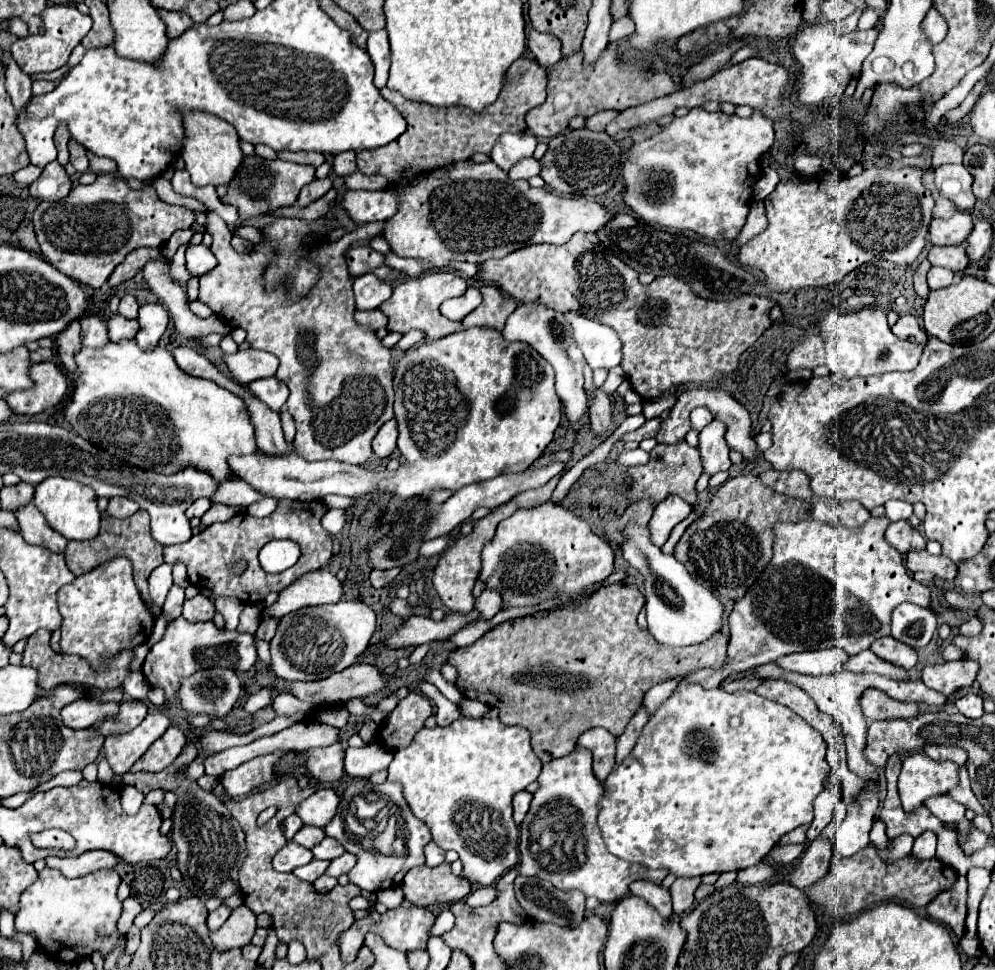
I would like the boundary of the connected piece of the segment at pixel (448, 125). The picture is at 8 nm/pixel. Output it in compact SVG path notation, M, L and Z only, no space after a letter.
M518 58L506 72L504 86L502 86L498 100L492 102L482 112L474 112L464 106L440 108L440 106L432 106L432 104L424 104L424 102L412 102L412 100L406 100L400 92L384 88L384 90L380 90L382 96L390 104L394 104L396 110L406 118L408 130L386 146L358 152L358 156L356 156L358 170L362 174L380 174L386 180L394 182L394 178L400 176L404 168L414 168L420 172L420 170L440 168L446 162L468 160L476 152L490 154L500 132L524 132L526 130L524 114L530 108L544 102L546 80L548 78L546 78L544 66L540 66L532 58Z

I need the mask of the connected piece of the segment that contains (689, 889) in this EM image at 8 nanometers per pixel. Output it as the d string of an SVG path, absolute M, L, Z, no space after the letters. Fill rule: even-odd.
M676 878L672 884L672 902L674 902L674 914L684 914L694 906L694 892L700 884L700 878Z

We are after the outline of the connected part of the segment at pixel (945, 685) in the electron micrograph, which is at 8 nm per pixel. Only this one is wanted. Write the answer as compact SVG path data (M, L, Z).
M958 660L958 662L944 662L944 664L926 664L922 668L922 682L944 696L952 696L960 688L972 686L978 676L978 662L976 660Z

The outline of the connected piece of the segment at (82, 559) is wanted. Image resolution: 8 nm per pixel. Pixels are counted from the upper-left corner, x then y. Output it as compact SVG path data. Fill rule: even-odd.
M138 510L136 514L132 514L132 516L124 518L124 520L102 516L100 532L98 532L96 538L84 540L84 542L68 542L68 546L64 550L66 566L68 566L68 570L72 570L74 576L80 576L80 574L96 568L98 564L102 564L102 562L106 562L108 558L114 558L114 556L126 556L126 558L130 558L134 562L134 580L136 580L136 586L138 586L138 590L142 594L142 600L152 610L154 620L158 620L158 616L162 614L162 608L156 606L156 604L152 604L150 594L146 594L146 592L148 592L148 576L150 576L150 572L156 566L162 564L162 544L158 544L150 536L150 518L148 518L148 512Z

